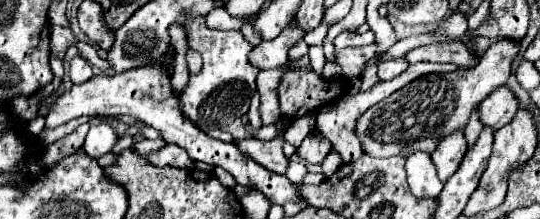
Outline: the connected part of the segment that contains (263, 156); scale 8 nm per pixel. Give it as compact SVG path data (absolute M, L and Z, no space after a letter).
M246 137L246 139L240 139L236 145L238 145L242 155L254 159L258 165L266 167L268 171L274 171L274 173L282 175L288 167L288 159L282 153L282 145L284 145L282 137L274 137L270 141L260 141L260 139L254 139L254 137Z

